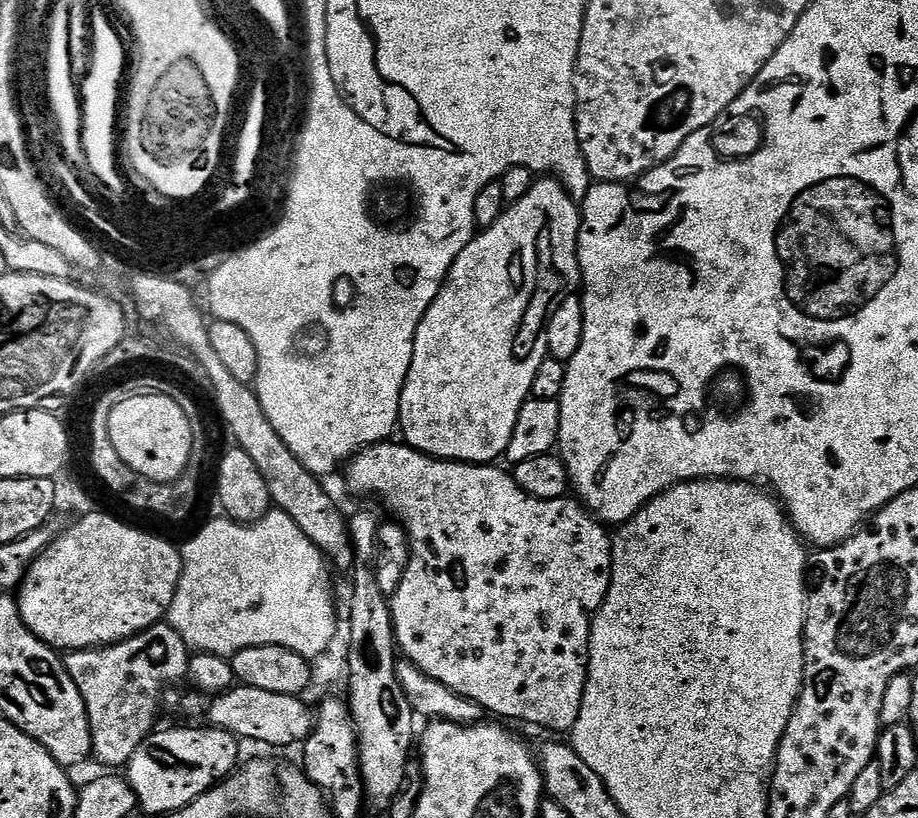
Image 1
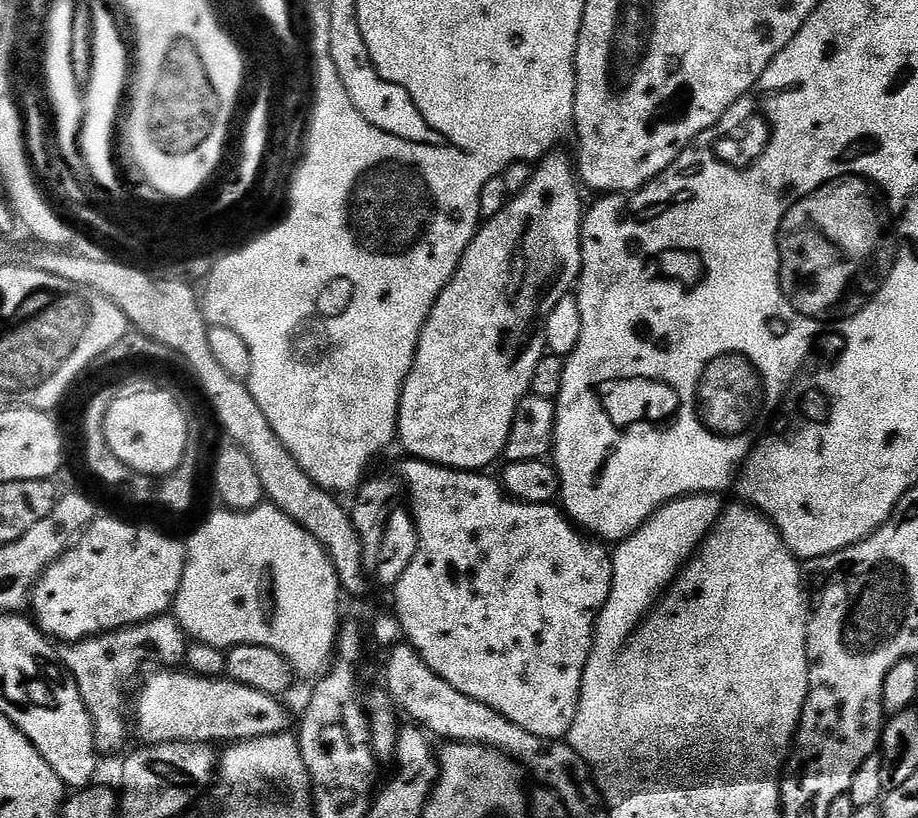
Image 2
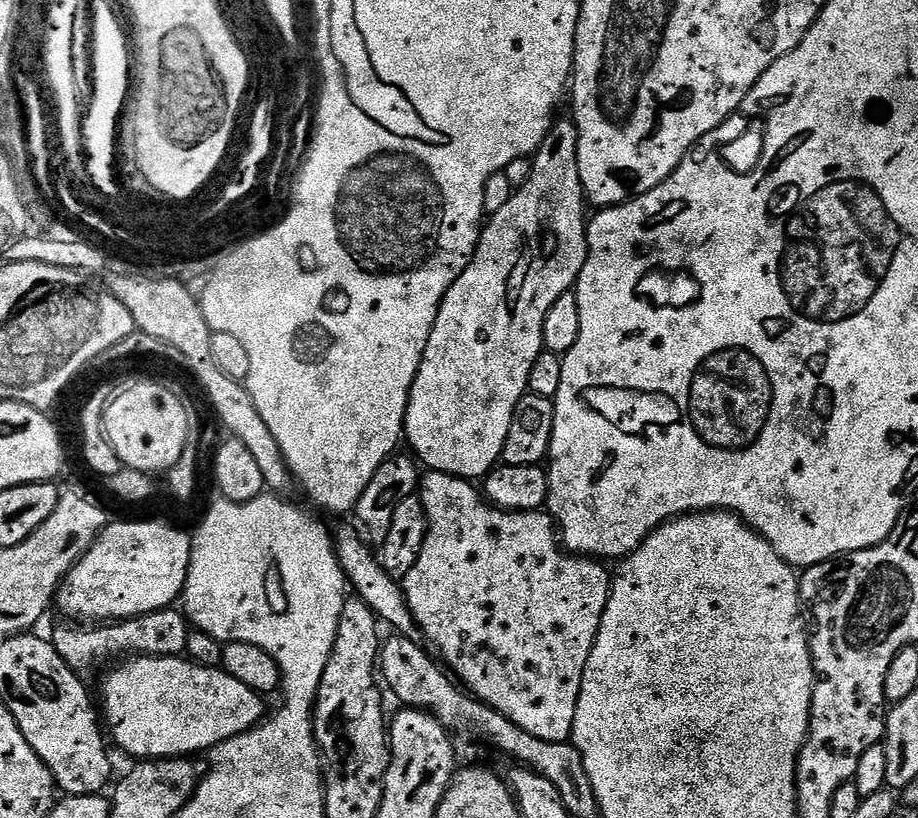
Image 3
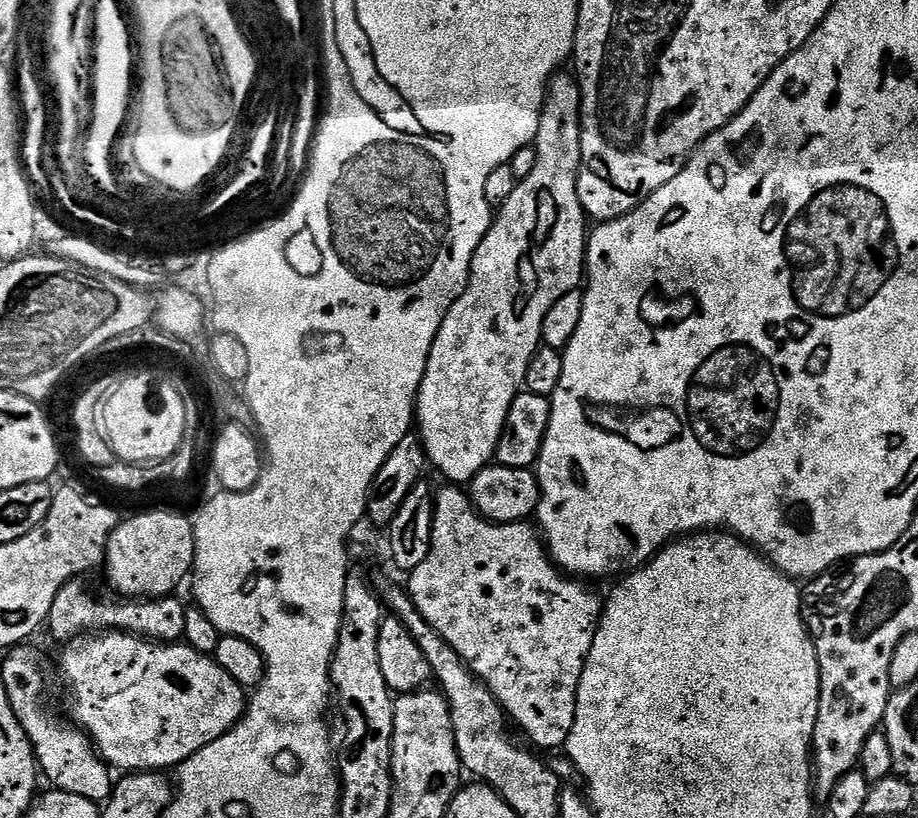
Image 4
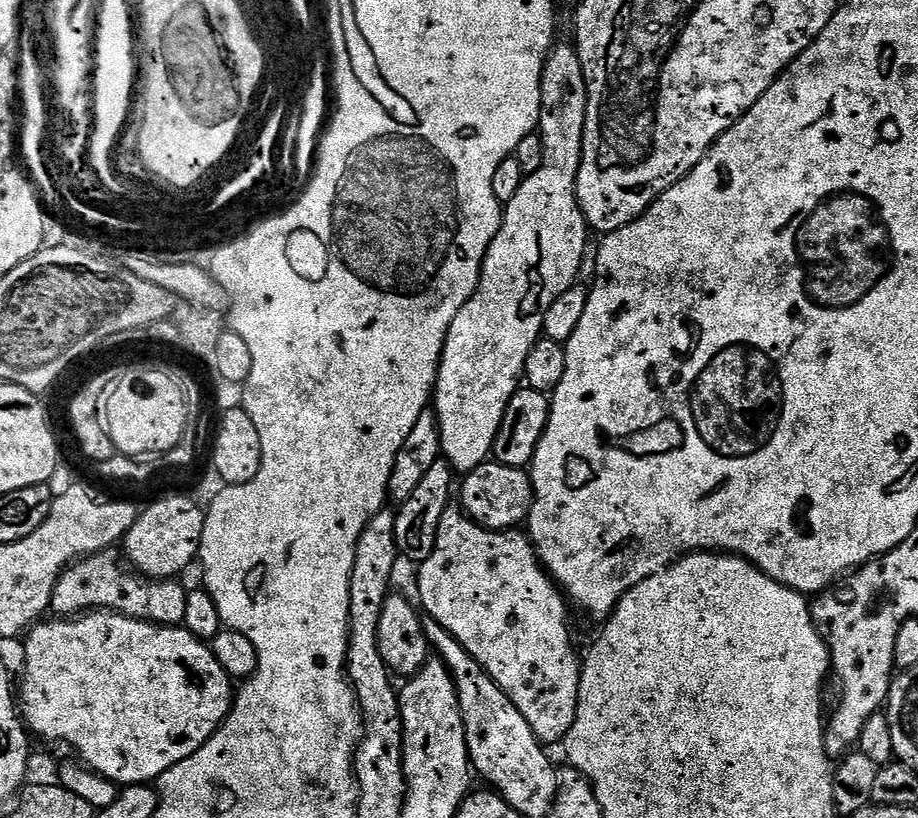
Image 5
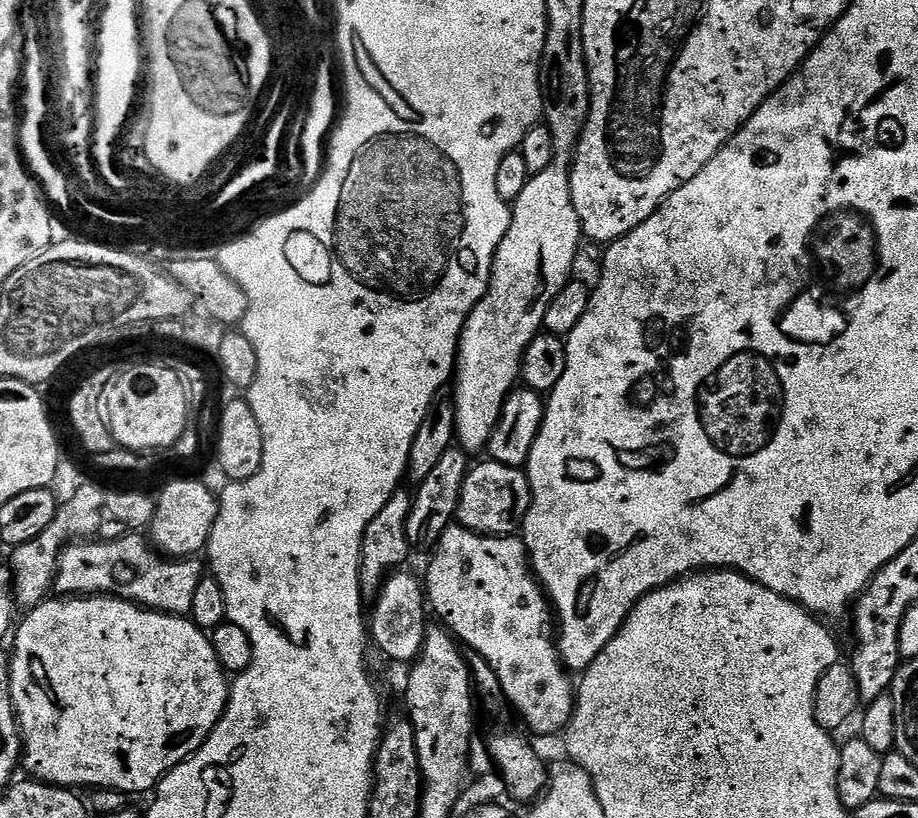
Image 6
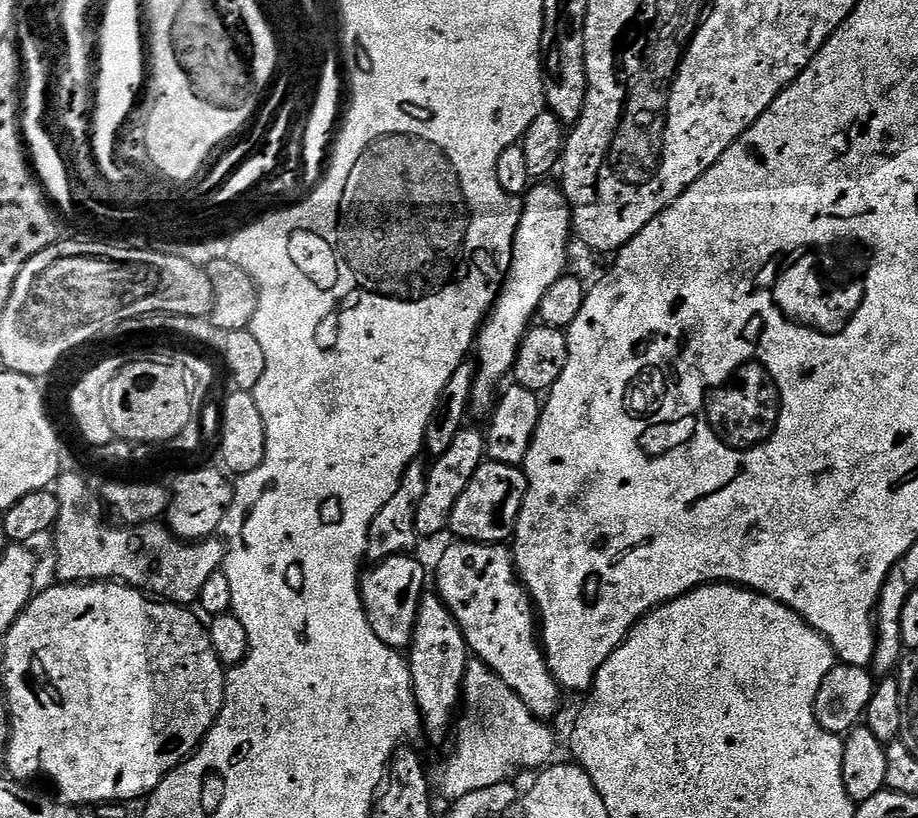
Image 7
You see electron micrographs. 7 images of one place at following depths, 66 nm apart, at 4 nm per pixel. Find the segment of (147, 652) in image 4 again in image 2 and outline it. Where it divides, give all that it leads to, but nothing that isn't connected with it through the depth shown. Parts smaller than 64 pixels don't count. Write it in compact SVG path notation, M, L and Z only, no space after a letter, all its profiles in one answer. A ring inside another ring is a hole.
M156 670L160 672L152 672L139 685L138 691L134 696L134 732L141 736L144 744L161 744L162 742L174 742L175 740L189 740L190 742L198 742L199 744L215 745L216 740L224 740L223 742L243 742L245 740L257 740L263 736L275 736L284 734L289 731L288 728L288 712L280 705L281 701L270 694L262 694L262 690L254 690L250 686L242 686L238 682L227 678L217 678L215 676L198 676L195 672L187 670Z

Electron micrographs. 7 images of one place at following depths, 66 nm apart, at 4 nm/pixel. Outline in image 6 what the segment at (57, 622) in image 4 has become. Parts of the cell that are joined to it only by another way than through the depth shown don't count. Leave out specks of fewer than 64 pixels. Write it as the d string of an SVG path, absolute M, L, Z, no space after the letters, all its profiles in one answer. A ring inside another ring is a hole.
M124 534L117 540L89 538L67 544L60 552L56 563L55 591L65 597L81 594L111 594L121 600L131 600L142 608L155 608L158 612L171 612L174 616L188 616L194 606L194 590L198 582L204 579L206 568L196 558L165 558L154 550L153 545L140 534Z

